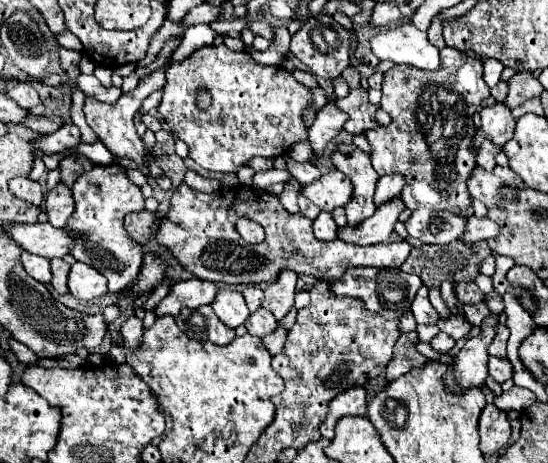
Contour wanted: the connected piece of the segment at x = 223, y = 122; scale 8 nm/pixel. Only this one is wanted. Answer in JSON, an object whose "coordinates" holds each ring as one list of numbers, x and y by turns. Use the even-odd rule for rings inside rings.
{"coordinates":[[206,45,194,51,182,63,170,65,166,71,166,81,168,83,164,87,158,113,170,125,170,131,190,147,190,157,200,167,220,173,236,173,242,167,242,163,246,163,252,157,274,159,278,155,284,155,294,143,308,139,308,127,302,119,306,109,314,107,314,111,320,111,328,103,328,95,322,87,308,89,302,83,298,83,292,77,292,73,288,73,284,67,260,65,246,51,230,51,226,45],[198,87,204,87,212,93,212,107,208,111,200,111,194,103,194,89],[272,115,280,119,278,125,270,125,268,117]]}

